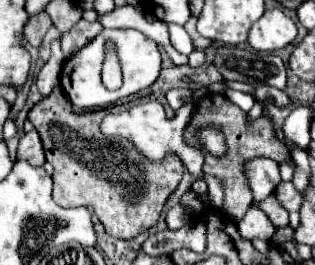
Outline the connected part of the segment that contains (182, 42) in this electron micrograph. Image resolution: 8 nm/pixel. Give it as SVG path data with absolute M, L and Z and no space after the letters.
M169 24L169 36L171 36L171 44L177 52L189 56L193 52L193 44L191 44L191 38L189 34L185 32L183 26L177 26L177 24Z

